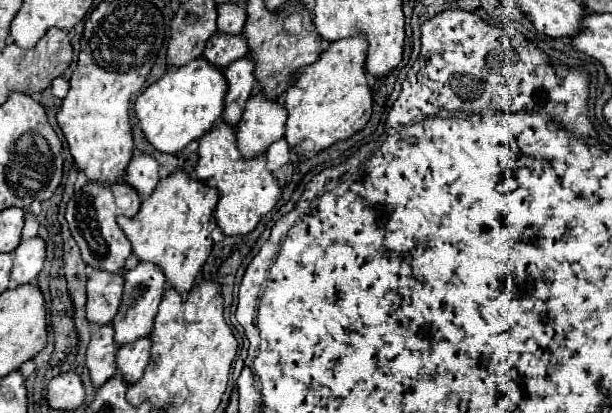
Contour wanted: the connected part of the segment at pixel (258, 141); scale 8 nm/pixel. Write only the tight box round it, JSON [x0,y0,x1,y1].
[236,93,286,159]

